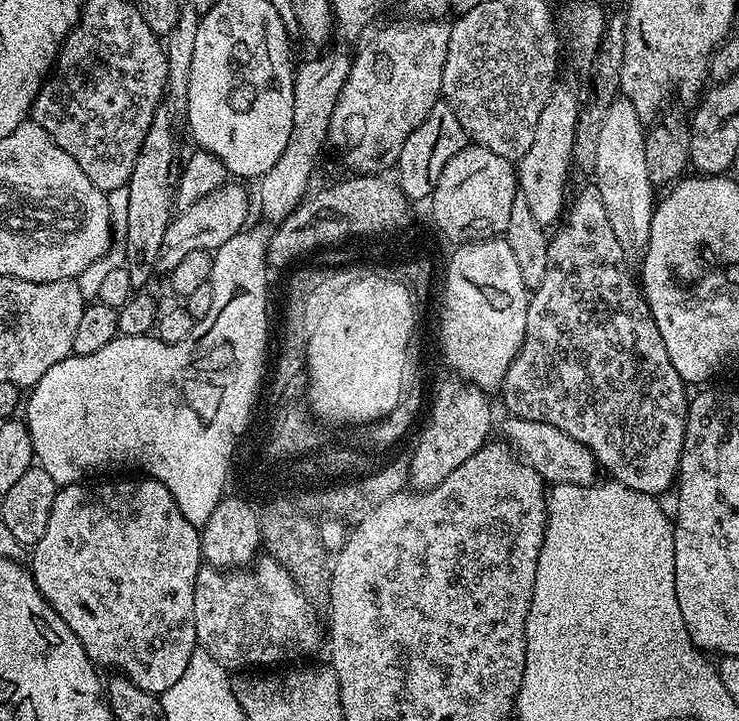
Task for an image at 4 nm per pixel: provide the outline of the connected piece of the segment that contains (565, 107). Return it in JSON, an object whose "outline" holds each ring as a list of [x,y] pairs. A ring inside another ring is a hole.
{"outline":[[[563,82],[553,84],[550,98],[546,98],[546,106],[542,106],[542,114],[535,127],[534,142],[530,142],[530,150],[526,150],[516,164],[518,195],[526,198],[526,206],[530,206],[535,221],[545,226],[555,225],[566,212],[568,175],[574,172],[572,147],[581,107],[582,100],[576,97],[574,85]]]}

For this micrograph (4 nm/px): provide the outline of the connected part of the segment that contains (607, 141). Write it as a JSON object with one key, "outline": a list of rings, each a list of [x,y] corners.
{"outline":[[[623,98],[613,100],[602,118],[598,150],[594,150],[594,166],[591,169],[596,175],[594,183],[598,194],[602,194],[602,206],[606,206],[606,214],[610,214],[614,238],[618,238],[618,246],[622,246],[625,256],[629,258],[639,257],[648,245],[654,207],[654,186],[646,170],[645,131],[645,121],[640,119],[631,102]]]}

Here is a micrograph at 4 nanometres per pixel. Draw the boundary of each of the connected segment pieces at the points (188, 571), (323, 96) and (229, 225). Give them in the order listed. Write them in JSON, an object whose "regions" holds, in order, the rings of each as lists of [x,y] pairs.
{"regions":[[[[140,478],[144,480],[124,480],[121,484],[65,484],[57,491],[54,498],[54,507],[50,509],[50,522],[46,525],[46,530],[38,542],[31,545],[32,564],[30,571],[38,590],[54,606],[54,610],[74,630],[78,642],[86,650],[86,654],[93,664],[101,669],[113,668],[113,673],[125,676],[134,686],[138,686],[147,692],[162,694],[182,678],[182,673],[186,670],[186,665],[190,662],[190,654],[198,646],[196,643],[196,631],[194,630],[194,582],[198,578],[202,567],[202,557],[200,550],[201,533],[178,510],[170,490],[162,486],[162,482],[151,478]]],[[[328,52],[295,69],[294,126],[290,126],[290,142],[286,142],[282,158],[278,158],[272,169],[258,180],[260,212],[271,222],[285,220],[309,195],[308,183],[312,180],[316,159],[328,144],[330,114],[334,114],[334,102],[338,102],[338,94],[342,94],[342,86],[346,86],[351,65],[352,56],[349,53]]],[[[229,182],[223,184],[212,194],[206,194],[206,198],[198,198],[194,206],[179,209],[171,217],[166,226],[166,234],[163,235],[162,246],[159,247],[156,272],[171,274],[174,266],[190,254],[190,250],[202,250],[203,252],[215,253],[222,242],[230,242],[234,234],[245,231],[248,220],[248,192],[243,188],[243,183]]]]}

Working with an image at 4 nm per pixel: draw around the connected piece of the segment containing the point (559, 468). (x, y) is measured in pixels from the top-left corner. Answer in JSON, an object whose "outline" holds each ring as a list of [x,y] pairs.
{"outline":[[[514,415],[507,417],[504,424],[503,439],[514,449],[517,457],[523,463],[529,464],[539,476],[544,477],[549,485],[557,484],[587,484],[597,483],[598,465],[594,454],[582,442],[570,438],[570,434],[562,434],[554,426],[546,422],[534,422],[533,420],[523,420]]]}

